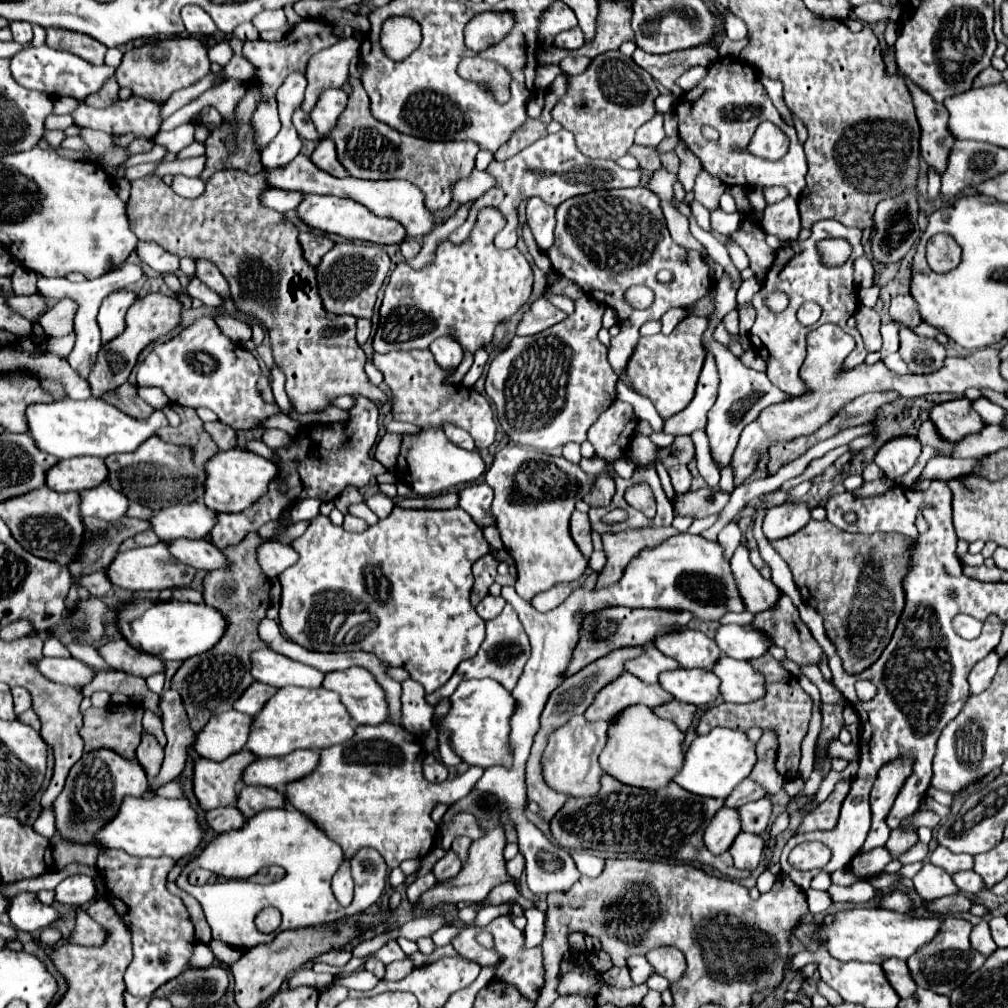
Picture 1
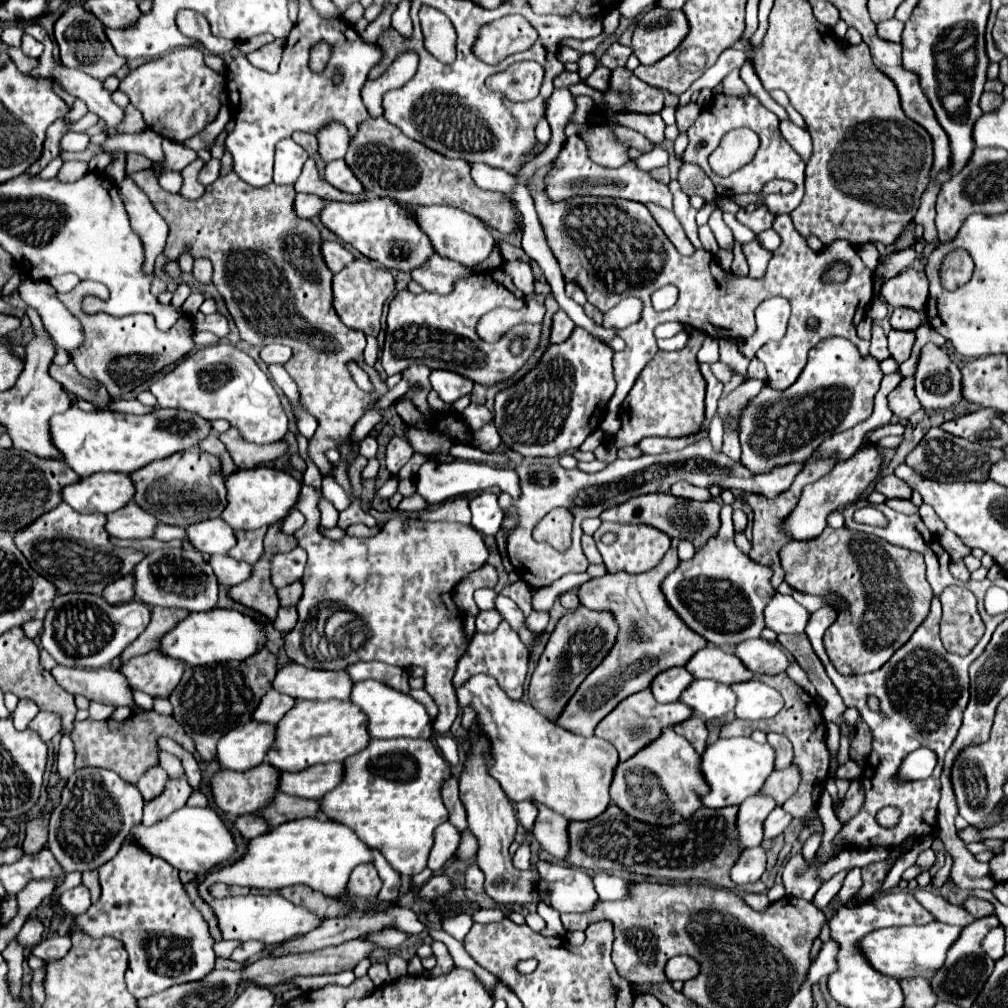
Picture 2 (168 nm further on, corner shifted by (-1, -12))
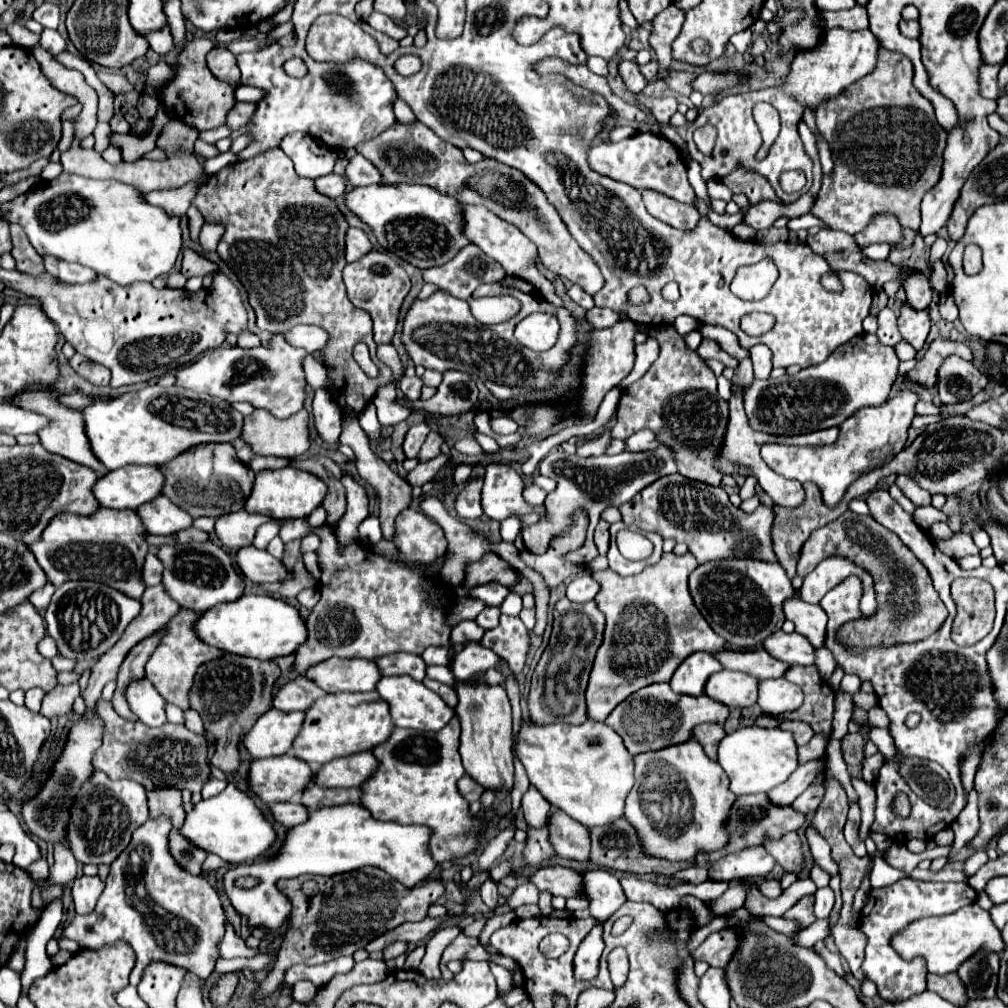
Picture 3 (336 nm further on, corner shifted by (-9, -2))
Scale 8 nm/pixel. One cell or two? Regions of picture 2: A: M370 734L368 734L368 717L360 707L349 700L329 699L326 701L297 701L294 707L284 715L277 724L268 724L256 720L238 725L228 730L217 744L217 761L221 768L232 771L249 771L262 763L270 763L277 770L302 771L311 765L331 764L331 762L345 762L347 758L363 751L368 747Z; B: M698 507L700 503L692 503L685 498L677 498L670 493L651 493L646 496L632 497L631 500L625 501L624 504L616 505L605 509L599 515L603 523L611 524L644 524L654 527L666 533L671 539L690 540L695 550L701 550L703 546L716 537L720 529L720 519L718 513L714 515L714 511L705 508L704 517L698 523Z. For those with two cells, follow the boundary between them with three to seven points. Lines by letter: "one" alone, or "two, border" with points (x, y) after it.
A: two, border (277, 724), (274, 741), (267, 751), (267, 761)
B: one

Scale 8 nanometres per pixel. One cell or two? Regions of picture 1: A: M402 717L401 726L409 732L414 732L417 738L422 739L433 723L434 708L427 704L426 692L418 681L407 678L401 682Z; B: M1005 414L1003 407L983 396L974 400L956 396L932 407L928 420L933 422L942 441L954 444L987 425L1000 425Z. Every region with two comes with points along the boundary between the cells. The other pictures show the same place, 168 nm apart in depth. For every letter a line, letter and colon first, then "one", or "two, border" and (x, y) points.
A: one
B: two, border (971, 400), (971, 407), (986, 425)

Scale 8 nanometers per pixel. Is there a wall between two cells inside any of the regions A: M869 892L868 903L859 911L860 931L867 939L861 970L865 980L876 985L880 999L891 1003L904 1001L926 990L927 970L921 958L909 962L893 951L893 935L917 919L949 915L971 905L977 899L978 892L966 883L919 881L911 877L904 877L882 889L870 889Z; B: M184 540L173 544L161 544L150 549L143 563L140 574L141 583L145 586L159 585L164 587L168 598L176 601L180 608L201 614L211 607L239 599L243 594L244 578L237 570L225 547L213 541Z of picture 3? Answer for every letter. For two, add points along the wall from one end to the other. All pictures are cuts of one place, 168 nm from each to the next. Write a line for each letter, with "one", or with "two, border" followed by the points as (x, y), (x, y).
A: one
B: two, border (154, 549), (155, 556), (163, 567), (160, 576), (161, 583)

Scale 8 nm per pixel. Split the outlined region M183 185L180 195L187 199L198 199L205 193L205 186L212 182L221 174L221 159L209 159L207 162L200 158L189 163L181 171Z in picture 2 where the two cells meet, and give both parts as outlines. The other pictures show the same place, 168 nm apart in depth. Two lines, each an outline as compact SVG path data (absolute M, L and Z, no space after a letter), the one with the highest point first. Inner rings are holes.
M200 158L189 163L182 169L183 185L180 189L180 195L187 199L198 199L205 193L205 185L200 183L199 173L205 167L205 161Z
M209 159L205 162L205 167L200 170L199 180L205 186L211 185L212 182L221 174L221 159Z

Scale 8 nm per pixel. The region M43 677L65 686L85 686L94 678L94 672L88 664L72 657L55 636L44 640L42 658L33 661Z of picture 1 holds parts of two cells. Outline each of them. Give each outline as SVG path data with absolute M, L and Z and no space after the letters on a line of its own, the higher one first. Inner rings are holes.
M48 636L44 640L42 656L53 656L54 658L69 658L71 653L64 647L64 643L61 643L55 636Z
M42 656L33 661L34 666L43 677L65 686L85 686L94 678L94 672L88 664L75 659L54 658L53 656Z

